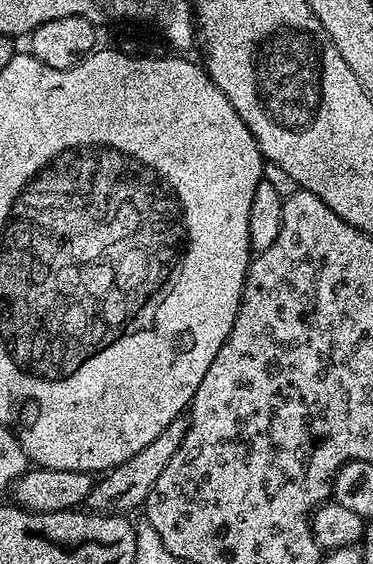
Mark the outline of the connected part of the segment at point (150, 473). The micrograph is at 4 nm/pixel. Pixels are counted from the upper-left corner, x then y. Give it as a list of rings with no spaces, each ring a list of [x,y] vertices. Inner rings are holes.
[[[178,417],[170,424],[166,424],[162,432],[158,432],[158,436],[154,436],[154,440],[146,444],[146,448],[134,452],[134,456],[130,456],[128,462],[118,464],[111,470],[101,473],[95,479],[86,501],[87,509],[97,514],[123,514],[125,516],[131,515],[131,510],[139,511],[147,502],[155,482],[158,481],[158,476],[162,476],[166,464],[170,464],[170,459],[174,457],[174,452],[178,452],[187,431],[187,417]]]

